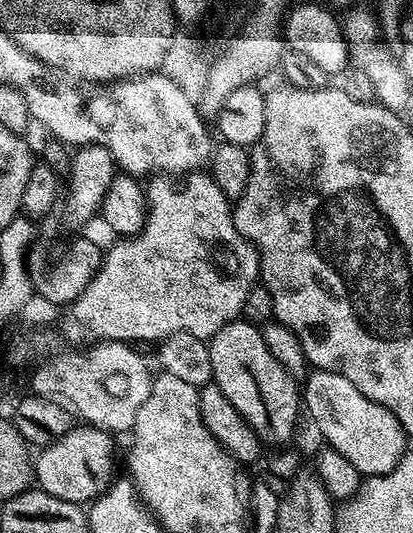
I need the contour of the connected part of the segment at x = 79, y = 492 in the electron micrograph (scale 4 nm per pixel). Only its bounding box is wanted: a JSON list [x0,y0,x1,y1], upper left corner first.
[35,427,114,503]

